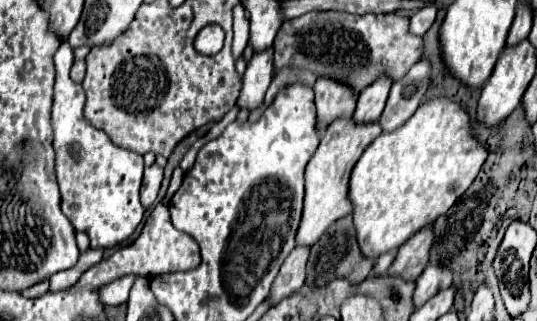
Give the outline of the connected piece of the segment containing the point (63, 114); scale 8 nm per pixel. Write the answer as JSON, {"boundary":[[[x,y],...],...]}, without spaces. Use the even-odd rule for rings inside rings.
{"boundary":[[[64,40],[54,55],[56,86],[52,106],[54,150],[56,150],[56,176],[62,194],[62,212],[76,228],[86,232],[90,248],[114,248],[128,240],[144,218],[144,206],[138,192],[142,182],[144,160],[132,150],[124,150],[98,128],[84,120],[84,90],[81,84],[70,80],[74,62],[73,49]]]}

